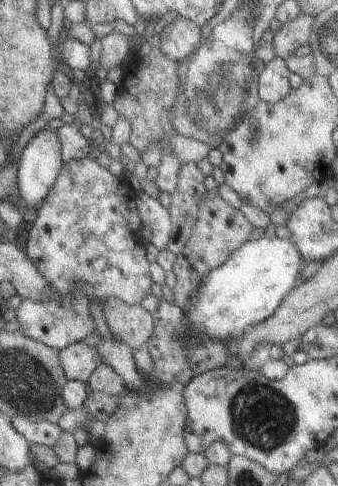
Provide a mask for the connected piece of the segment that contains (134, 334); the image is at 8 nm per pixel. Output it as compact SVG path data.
M106 299L102 303L103 316L113 339L137 350L150 337L154 319L139 303L127 304L120 299Z

